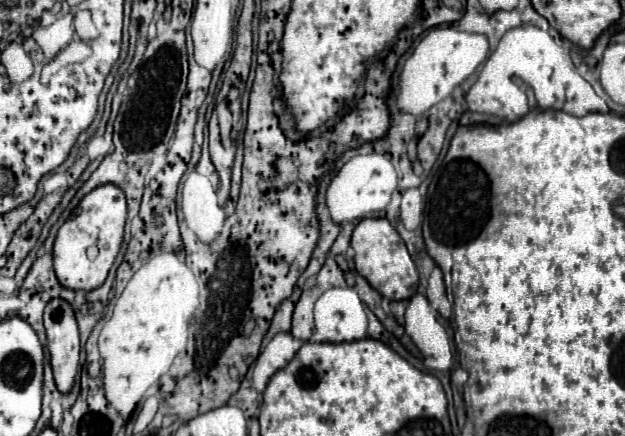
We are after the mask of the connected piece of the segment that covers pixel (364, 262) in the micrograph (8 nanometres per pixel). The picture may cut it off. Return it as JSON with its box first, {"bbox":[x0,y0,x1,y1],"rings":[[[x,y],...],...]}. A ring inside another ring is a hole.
{"bbox":[352,218,418,300],"rings":[[[366,218],[352,232],[352,248],[356,252],[354,262],[360,276],[388,300],[408,300],[418,288],[418,270],[406,250],[404,240],[386,218]]]}

